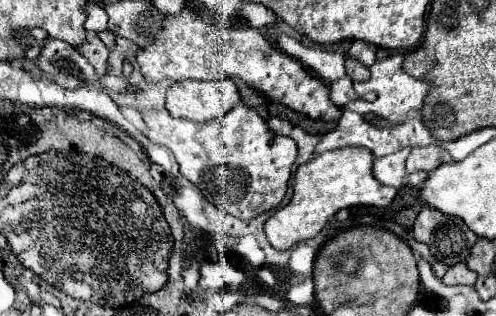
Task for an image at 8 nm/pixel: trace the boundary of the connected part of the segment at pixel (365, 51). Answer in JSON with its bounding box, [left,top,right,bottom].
[348,41,376,67]

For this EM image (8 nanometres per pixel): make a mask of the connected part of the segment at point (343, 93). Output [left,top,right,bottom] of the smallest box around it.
[330,77,354,107]

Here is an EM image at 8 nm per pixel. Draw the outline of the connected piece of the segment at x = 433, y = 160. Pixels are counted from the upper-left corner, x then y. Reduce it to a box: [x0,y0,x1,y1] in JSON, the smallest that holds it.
[406,145,454,173]

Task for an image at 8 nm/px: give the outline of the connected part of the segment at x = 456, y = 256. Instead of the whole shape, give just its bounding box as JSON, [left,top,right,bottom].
[414,207,478,265]

